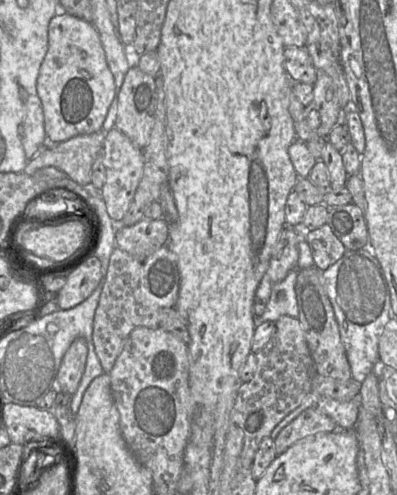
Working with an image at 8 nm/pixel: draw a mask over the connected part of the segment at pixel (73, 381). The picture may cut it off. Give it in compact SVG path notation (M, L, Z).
M76 338L64 354L58 371L58 386L64 393L73 395L83 376L88 354L84 338Z

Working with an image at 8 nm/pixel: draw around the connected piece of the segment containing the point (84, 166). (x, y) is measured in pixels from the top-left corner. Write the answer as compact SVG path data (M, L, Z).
M101 130L91 134L77 135L61 143L52 143L45 138L43 147L31 160L28 161L23 173L33 175L37 170L44 167L55 167L80 185L91 183L91 169L95 159L100 156L106 132Z

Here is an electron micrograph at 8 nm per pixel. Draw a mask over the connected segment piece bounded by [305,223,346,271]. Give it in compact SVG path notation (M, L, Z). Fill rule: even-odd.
M327 223L315 230L306 231L305 239L311 249L314 266L322 271L337 262L346 252L345 246Z

